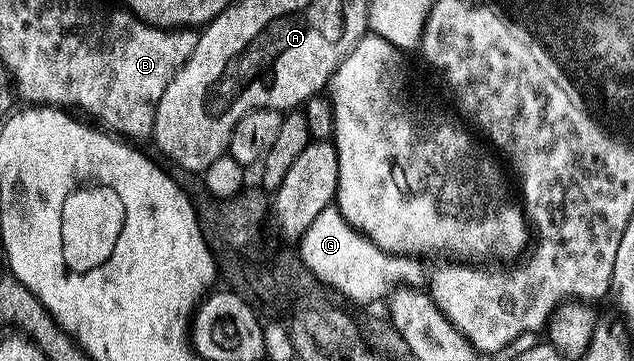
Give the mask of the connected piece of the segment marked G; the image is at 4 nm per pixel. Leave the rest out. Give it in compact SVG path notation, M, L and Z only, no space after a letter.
M336 206L319 213L297 243L297 253L316 282L357 303L371 303L388 296L397 286L422 288L427 269L408 254L387 254L343 219Z

